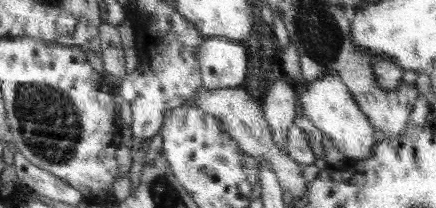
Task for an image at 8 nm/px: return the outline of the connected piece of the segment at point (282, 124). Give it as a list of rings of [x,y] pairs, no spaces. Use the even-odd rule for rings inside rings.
[[[283,79],[273,83],[263,99],[262,110],[275,147],[286,151],[287,131],[299,112],[294,83]]]

